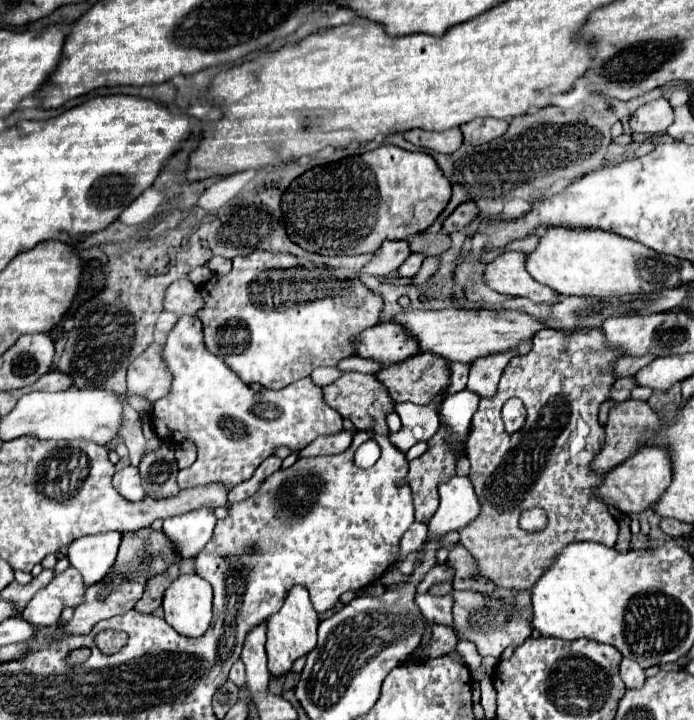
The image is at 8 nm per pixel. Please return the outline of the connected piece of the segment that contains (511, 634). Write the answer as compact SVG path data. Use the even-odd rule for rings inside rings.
M496 589L494 593L478 593L478 591L454 591L454 629L460 639L472 641L478 647L478 653L482 657L490 655L494 659L500 659L506 647L510 645L522 645L530 635L530 589L518 591L518 589Z

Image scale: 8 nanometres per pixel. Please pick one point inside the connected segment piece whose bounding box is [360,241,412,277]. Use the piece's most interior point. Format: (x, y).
(392, 254)

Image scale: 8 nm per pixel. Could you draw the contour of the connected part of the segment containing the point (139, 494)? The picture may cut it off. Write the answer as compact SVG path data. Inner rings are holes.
M132 465L114 473L114 489L122 497L126 497L128 501L140 501L146 495L144 489L142 489L138 467L132 467Z

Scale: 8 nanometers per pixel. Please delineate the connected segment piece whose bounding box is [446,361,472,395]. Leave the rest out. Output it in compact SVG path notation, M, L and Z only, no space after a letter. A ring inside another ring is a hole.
M452 363L452 375L450 375L450 387L446 391L446 395L452 395L456 391L466 389L466 381L468 381L468 371L470 371L472 363Z

